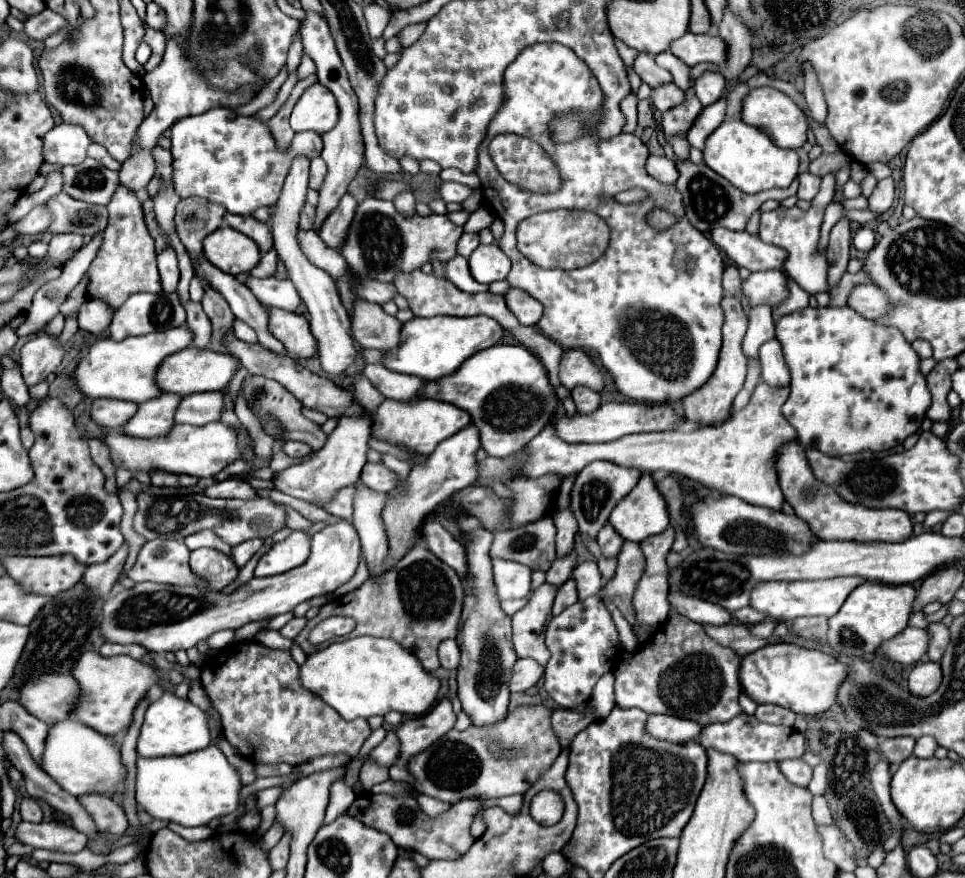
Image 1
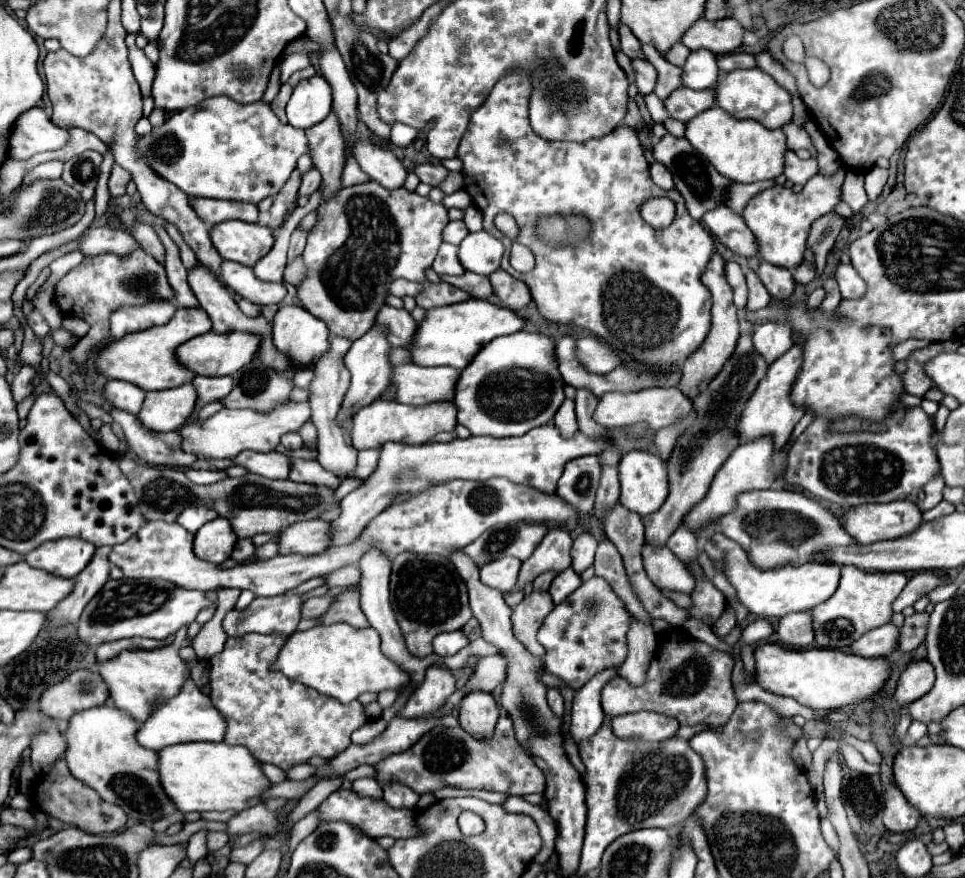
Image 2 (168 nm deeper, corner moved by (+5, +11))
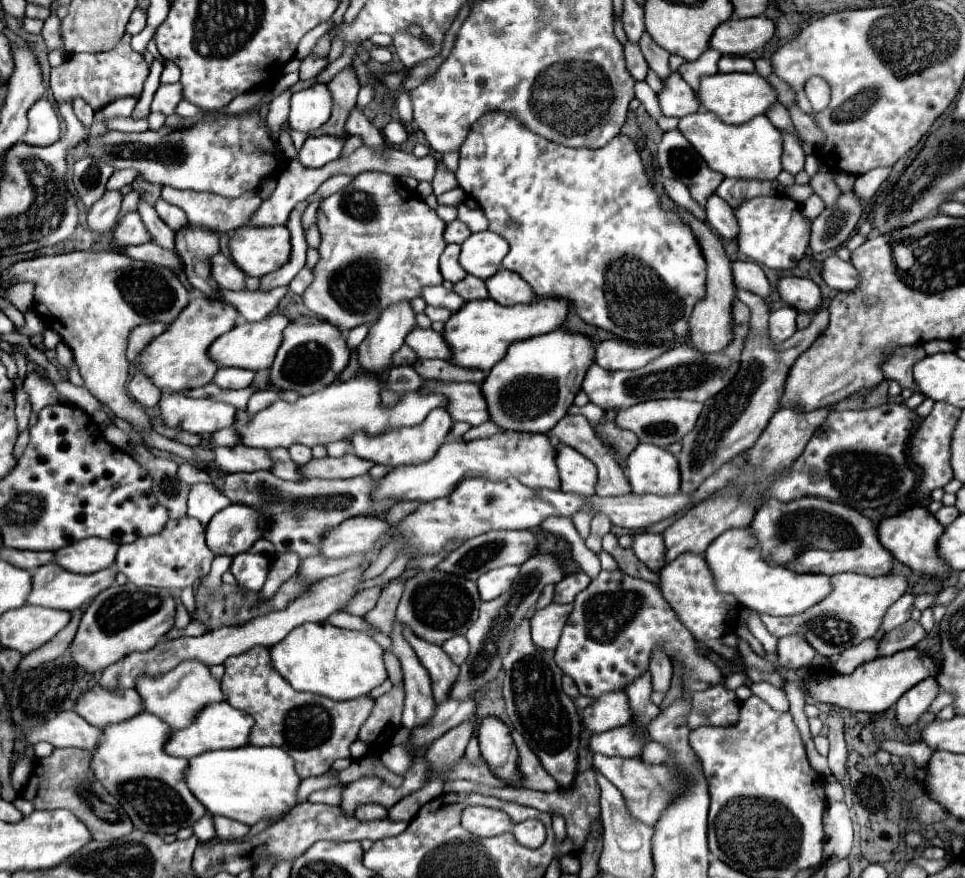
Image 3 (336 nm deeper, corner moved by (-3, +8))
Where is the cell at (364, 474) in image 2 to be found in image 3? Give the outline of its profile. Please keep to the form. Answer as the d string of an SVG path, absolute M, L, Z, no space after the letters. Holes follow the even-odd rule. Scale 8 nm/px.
M346 454L340 458L312 458L308 464L302 466L304 470L304 480L308 478L328 478L328 480L336 480L336 478L354 478L354 476L362 476L366 474L374 464L366 462L354 454Z

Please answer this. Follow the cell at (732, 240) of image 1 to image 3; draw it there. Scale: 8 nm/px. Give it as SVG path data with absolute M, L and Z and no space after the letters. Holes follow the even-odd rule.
M716 194L708 196L706 200L706 214L709 226L724 238L734 238L738 234L738 224L734 210Z

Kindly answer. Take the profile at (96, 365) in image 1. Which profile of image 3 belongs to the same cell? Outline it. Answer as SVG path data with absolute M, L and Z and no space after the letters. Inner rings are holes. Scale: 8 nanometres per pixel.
M206 296L192 298L190 304L182 310L182 314L166 328L166 332L154 338L148 348L140 354L138 364L142 366L142 372L152 378L158 388L170 388L172 392L210 384L220 366L208 356L208 348L218 336L236 326L238 316L240 314L234 306L228 306L220 300L216 302L214 298Z

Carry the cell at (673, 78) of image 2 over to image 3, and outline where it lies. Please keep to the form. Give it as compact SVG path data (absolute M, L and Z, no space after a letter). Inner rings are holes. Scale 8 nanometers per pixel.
M646 32L642 34L642 38L640 38L638 44L640 44L640 50L642 50L648 66L650 66L660 78L666 78L666 76L670 74L670 68L668 68L668 58L670 58L670 54L668 54L668 50L664 50L662 46L658 46Z

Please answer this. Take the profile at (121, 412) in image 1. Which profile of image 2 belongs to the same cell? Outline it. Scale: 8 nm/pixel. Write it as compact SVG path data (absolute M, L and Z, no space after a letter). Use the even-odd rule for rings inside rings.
M106 381L104 389L102 389L106 401L116 407L122 409L126 413L136 415L144 403L144 391L132 383L126 381Z

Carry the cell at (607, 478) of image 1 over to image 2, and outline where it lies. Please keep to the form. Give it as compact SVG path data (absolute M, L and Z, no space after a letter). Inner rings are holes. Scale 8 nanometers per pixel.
M586 455L566 463L558 481L556 493L568 499L582 515L590 515L594 509L594 497L600 481L600 457Z

